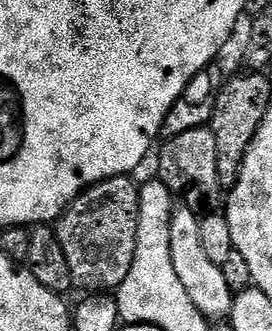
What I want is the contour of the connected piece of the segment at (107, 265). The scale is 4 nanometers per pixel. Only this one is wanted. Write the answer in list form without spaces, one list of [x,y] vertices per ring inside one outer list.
[[[130,176],[110,177],[100,185],[92,185],[79,194],[54,226],[55,237],[68,260],[76,290],[87,289],[88,294],[110,294],[125,283],[125,275],[129,275],[137,251],[139,218],[139,185],[131,180]]]

